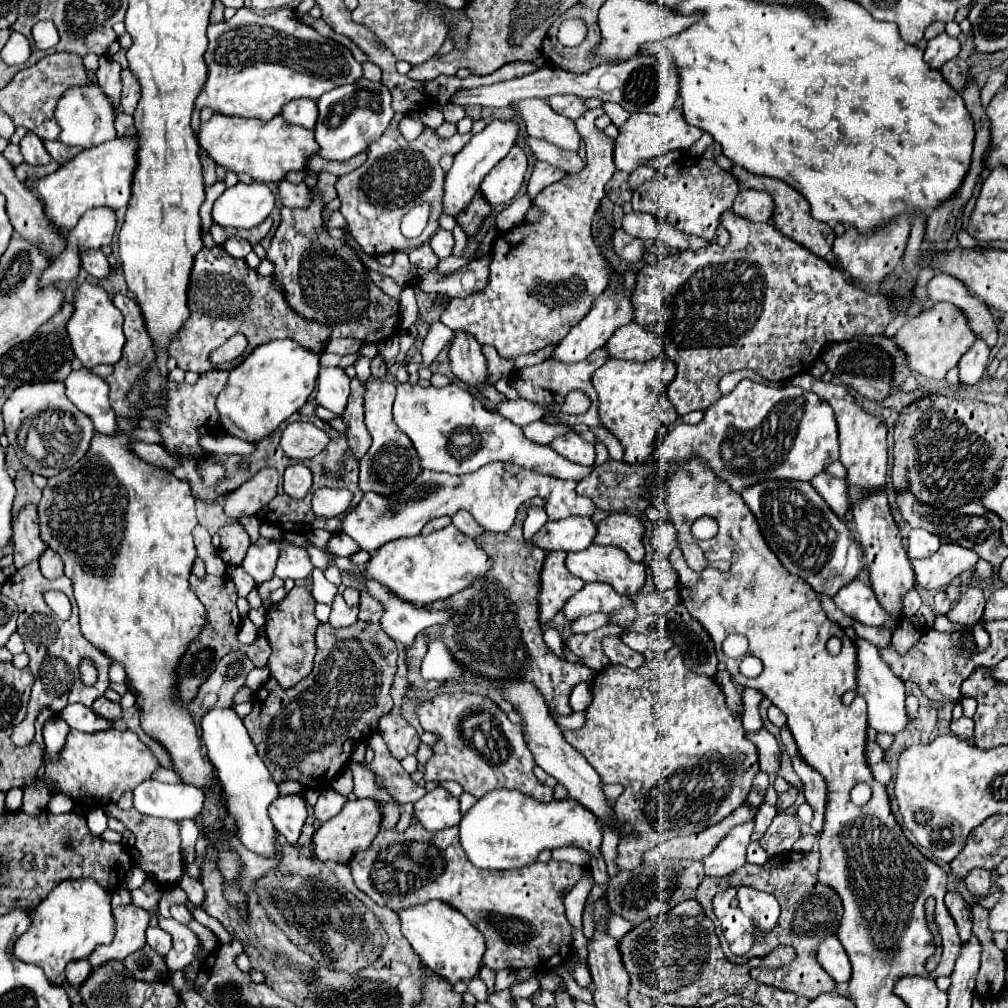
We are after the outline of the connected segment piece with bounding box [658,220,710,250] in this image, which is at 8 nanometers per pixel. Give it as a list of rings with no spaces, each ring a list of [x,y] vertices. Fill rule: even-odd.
[[[658,220],[658,222],[660,222],[660,242],[666,244],[666,246],[670,246],[670,248],[676,248],[676,250],[692,250],[692,248],[710,246],[710,242],[704,240],[704,238],[686,236],[684,232],[680,232],[674,226],[670,226],[668,222],[664,222],[664,220]]]

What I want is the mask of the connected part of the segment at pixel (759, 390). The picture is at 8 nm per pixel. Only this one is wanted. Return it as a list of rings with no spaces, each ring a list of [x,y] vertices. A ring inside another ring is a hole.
[[[742,380],[730,394],[706,410],[700,424],[676,426],[654,450],[656,462],[680,462],[692,456],[702,458],[736,492],[768,478],[812,480],[838,460],[834,410],[814,392],[810,394],[790,384],[766,386]]]

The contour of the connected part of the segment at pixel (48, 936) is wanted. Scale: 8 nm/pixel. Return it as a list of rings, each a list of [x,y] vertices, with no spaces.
[[[64,880],[60,882],[32,912],[30,928],[18,938],[12,948],[14,958],[40,966],[52,984],[64,982],[68,962],[82,960],[100,944],[110,944],[114,938],[114,918],[110,906],[112,894],[102,890],[94,880]]]

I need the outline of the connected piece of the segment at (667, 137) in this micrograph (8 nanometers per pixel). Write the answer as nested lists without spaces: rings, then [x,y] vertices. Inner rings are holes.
[[[680,106],[672,108],[666,114],[632,114],[624,126],[620,126],[620,134],[614,140],[614,164],[616,170],[626,174],[634,172],[640,164],[660,158],[672,150],[686,150],[690,148],[704,132],[684,122]]]

